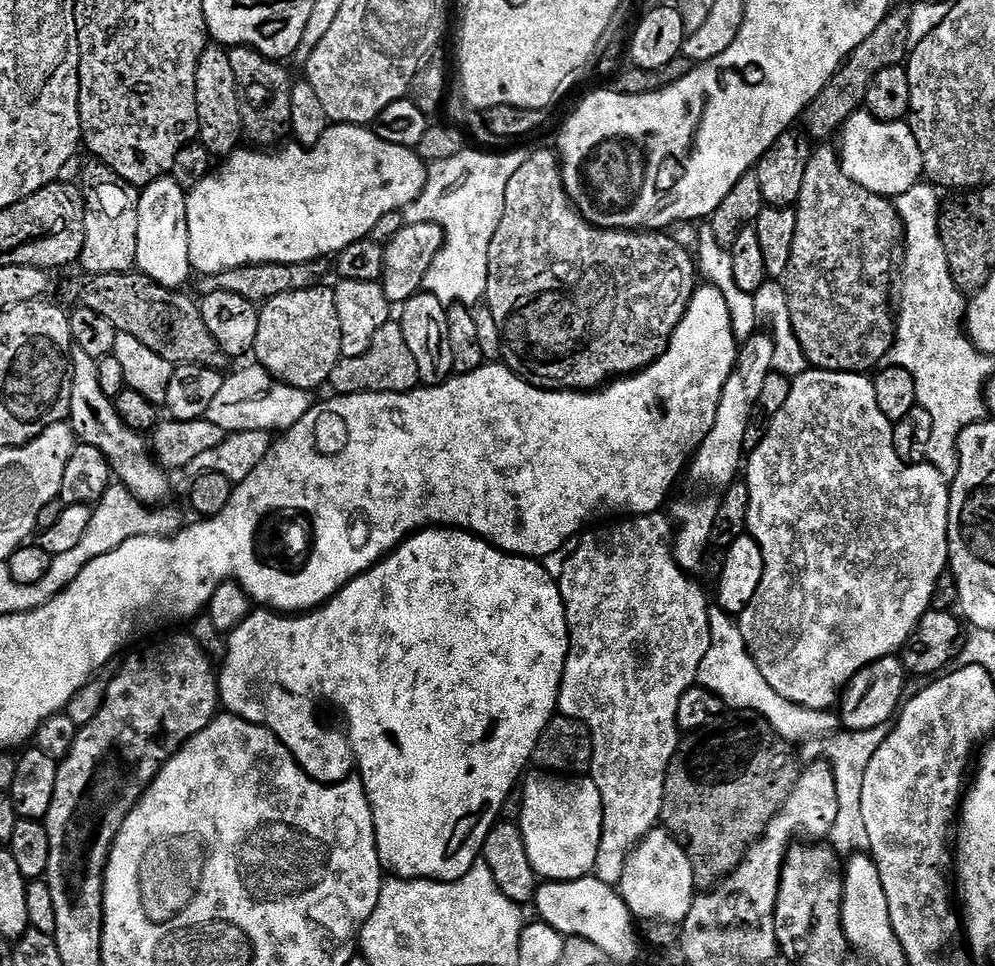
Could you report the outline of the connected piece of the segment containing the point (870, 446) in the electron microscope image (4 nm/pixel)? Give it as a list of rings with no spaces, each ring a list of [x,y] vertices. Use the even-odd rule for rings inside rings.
[[[812,368],[802,373],[791,381],[788,389],[788,397],[786,402],[771,417],[772,420],[768,424],[768,433],[760,440],[760,445],[751,452],[746,460],[746,472],[748,468],[748,477],[746,483],[748,485],[748,526],[747,535],[758,542],[758,546],[762,550],[762,558],[764,559],[764,573],[762,574],[762,582],[758,586],[758,594],[754,594],[754,598],[750,598],[750,606],[746,606],[746,610],[742,610],[738,617],[738,625],[741,636],[745,642],[745,650],[748,651],[750,658],[753,659],[754,666],[762,674],[762,678],[770,684],[770,686],[790,702],[797,703],[798,706],[808,707],[810,710],[823,712],[831,709],[837,703],[838,697],[843,693],[844,687],[854,678],[854,674],[858,674],[858,670],[862,670],[866,666],[870,666],[876,660],[882,659],[883,656],[890,656],[899,653],[911,641],[912,631],[918,626],[920,619],[928,613],[933,607],[932,595],[936,592],[936,583],[940,580],[940,575],[945,575],[948,568],[948,490],[949,485],[944,484],[938,477],[932,476],[928,480],[928,476],[924,472],[912,472],[916,470],[904,470],[908,472],[900,472],[902,469],[902,461],[896,456],[896,451],[892,443],[893,425],[882,414],[882,410],[878,410],[878,400],[874,398],[874,386],[872,380],[867,375],[858,372],[823,372],[821,368]]]

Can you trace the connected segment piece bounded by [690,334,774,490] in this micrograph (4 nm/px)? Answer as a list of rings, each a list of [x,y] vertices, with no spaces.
[[[755,334],[743,341],[736,357],[735,369],[722,390],[714,426],[694,453],[690,472],[692,468],[692,476],[700,484],[709,484],[710,487],[720,490],[737,479],[736,471],[739,468],[741,471],[742,457],[745,455],[744,435],[748,432],[748,419],[752,416],[752,407],[755,409],[759,405],[762,386],[772,372],[774,356],[772,339],[769,335],[763,335]]]

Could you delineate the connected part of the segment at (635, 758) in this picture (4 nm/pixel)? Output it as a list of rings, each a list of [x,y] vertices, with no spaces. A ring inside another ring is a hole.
[[[663,511],[651,512],[645,516],[629,516],[627,518],[617,519],[615,522],[608,522],[605,528],[593,527],[591,530],[585,531],[583,535],[579,537],[580,545],[572,552],[572,557],[564,564],[564,569],[560,572],[560,580],[558,576],[558,587],[560,589],[560,597],[564,603],[564,609],[566,610],[566,622],[568,623],[568,657],[566,658],[566,666],[564,667],[564,673],[562,674],[562,682],[560,683],[560,693],[558,694],[558,712],[559,715],[566,716],[570,720],[576,721],[577,724],[583,726],[586,729],[586,735],[592,746],[592,762],[590,765],[590,779],[598,786],[598,794],[602,798],[602,806],[604,807],[604,817],[602,818],[602,838],[600,839],[600,845],[598,846],[598,858],[596,859],[596,866],[594,869],[594,875],[596,879],[601,880],[602,883],[611,886],[619,885],[622,870],[624,864],[628,860],[628,853],[640,843],[640,840],[647,832],[651,832],[653,828],[657,827],[661,823],[660,811],[664,805],[664,779],[668,773],[668,767],[672,761],[672,755],[676,753],[678,747],[678,729],[676,726],[676,715],[678,714],[678,702],[682,698],[682,694],[686,694],[688,688],[693,687],[697,683],[697,672],[699,670],[699,664],[702,662],[703,655],[706,654],[708,646],[708,611],[710,609],[710,602],[707,598],[705,589],[701,587],[699,583],[689,573],[685,572],[680,564],[676,561],[676,553],[674,551],[674,524],[671,519]]]

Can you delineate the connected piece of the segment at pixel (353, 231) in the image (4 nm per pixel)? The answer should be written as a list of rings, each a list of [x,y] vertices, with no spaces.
[[[338,124],[324,129],[323,136],[315,144],[304,146],[291,146],[281,152],[276,150],[257,150],[255,147],[237,147],[223,157],[220,172],[209,171],[187,193],[184,202],[184,225],[188,231],[188,258],[192,263],[193,273],[204,276],[214,276],[217,272],[229,272],[231,268],[247,268],[249,264],[297,264],[298,262],[310,262],[335,257],[336,253],[346,250],[354,242],[371,237],[378,218],[382,214],[399,212],[410,202],[414,202],[424,189],[424,183],[428,181],[428,169],[425,161],[421,160],[411,148],[394,146],[382,142],[367,127],[354,124]]]

